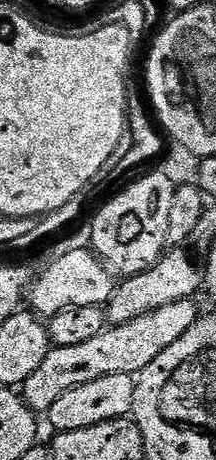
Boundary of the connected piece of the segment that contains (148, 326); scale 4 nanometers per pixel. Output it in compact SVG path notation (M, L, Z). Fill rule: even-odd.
M194 299L172 301L172 305L164 305L164 309L144 313L144 317L136 317L136 321L128 321L119 327L111 326L101 335L91 337L90 340L80 345L51 346L48 357L44 357L43 363L36 368L36 373L32 373L32 377L28 377L28 381L22 383L20 388L22 398L34 412L49 413L52 405L56 405L56 401L64 397L68 389L76 389L76 385L88 385L88 381L100 381L100 377L112 377L113 375L137 376L139 371L152 365L152 361L156 361L156 357L160 357L160 353L164 353L168 345L176 345L176 341L180 341L180 337L184 337L184 333L188 333L188 329L192 329L192 325L198 323L200 312L196 304Z

